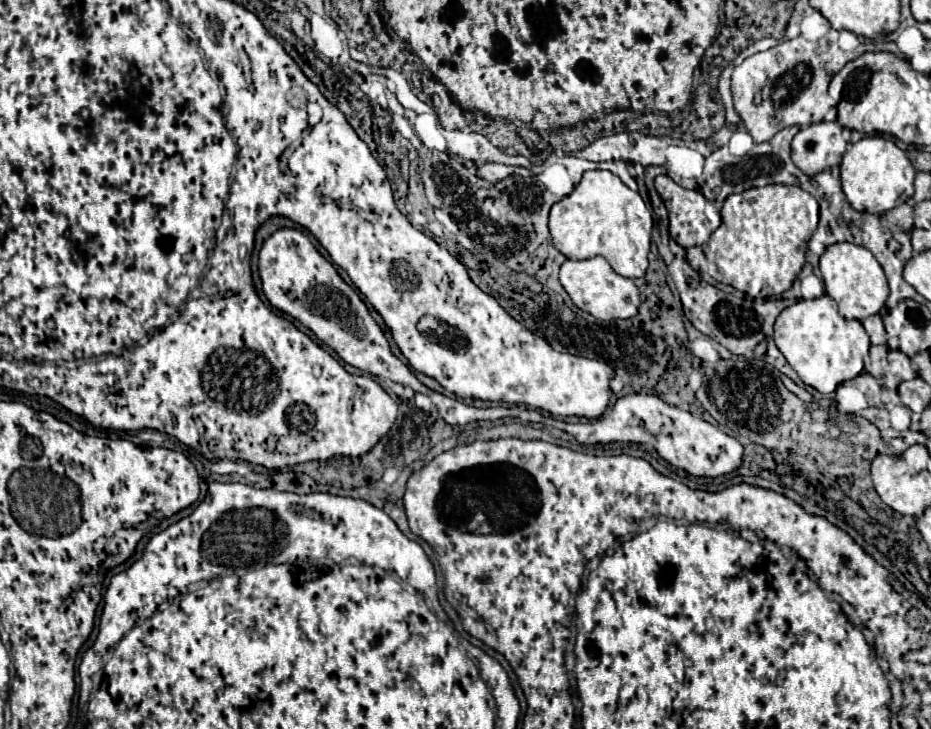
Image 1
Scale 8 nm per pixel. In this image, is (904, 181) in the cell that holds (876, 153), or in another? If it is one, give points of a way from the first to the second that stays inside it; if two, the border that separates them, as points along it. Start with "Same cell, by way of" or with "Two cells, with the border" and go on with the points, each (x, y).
Same cell, by way of (880, 174)

